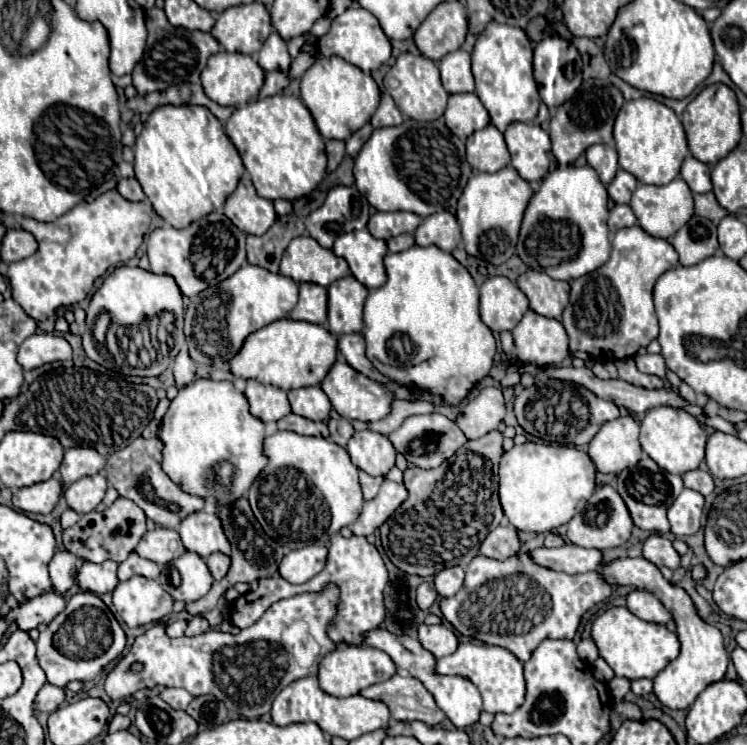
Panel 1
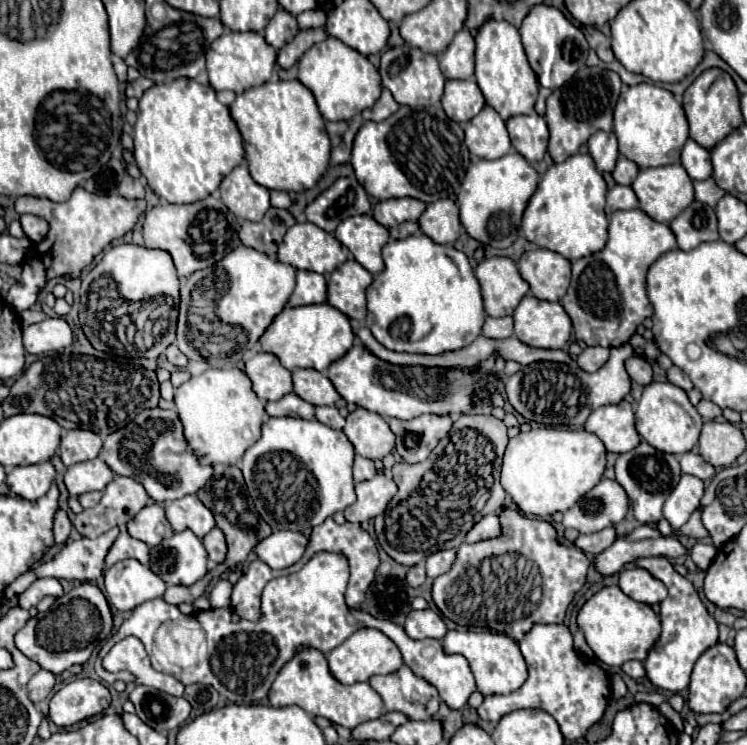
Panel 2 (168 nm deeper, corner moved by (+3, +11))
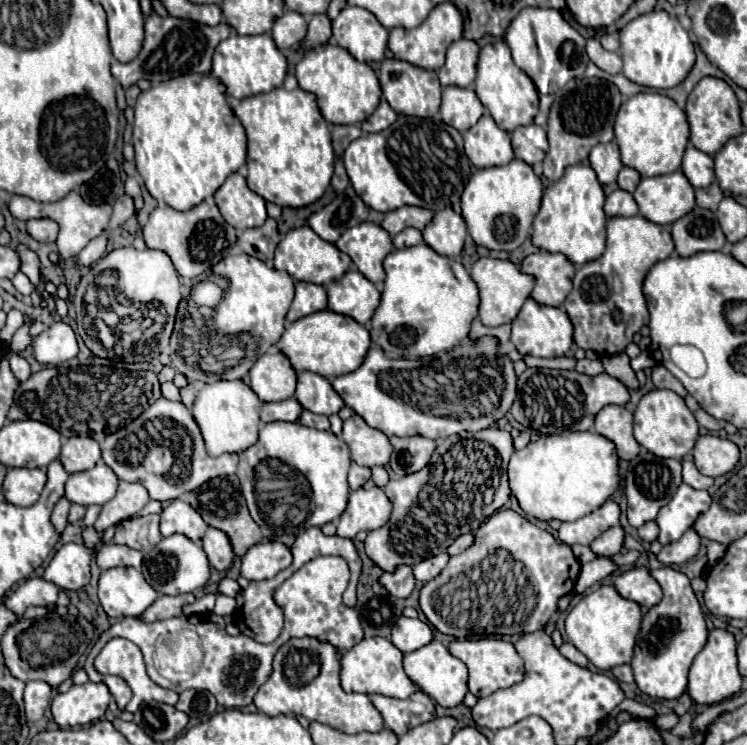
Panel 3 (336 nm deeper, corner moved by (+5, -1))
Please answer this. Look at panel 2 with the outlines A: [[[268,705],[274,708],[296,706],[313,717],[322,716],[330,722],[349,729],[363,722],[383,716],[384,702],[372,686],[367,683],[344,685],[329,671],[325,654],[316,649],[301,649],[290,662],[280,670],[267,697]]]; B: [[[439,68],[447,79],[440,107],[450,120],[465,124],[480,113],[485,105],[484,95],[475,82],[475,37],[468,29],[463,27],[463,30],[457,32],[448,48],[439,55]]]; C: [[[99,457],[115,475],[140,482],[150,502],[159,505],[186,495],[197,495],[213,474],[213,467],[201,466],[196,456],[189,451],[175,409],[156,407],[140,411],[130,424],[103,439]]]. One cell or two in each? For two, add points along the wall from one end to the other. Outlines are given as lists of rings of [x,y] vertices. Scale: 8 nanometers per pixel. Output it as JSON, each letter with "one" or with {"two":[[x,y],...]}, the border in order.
{"A":"one","B":{"two":[[474,78],[460,79],[447,79]]},"C":"one"}

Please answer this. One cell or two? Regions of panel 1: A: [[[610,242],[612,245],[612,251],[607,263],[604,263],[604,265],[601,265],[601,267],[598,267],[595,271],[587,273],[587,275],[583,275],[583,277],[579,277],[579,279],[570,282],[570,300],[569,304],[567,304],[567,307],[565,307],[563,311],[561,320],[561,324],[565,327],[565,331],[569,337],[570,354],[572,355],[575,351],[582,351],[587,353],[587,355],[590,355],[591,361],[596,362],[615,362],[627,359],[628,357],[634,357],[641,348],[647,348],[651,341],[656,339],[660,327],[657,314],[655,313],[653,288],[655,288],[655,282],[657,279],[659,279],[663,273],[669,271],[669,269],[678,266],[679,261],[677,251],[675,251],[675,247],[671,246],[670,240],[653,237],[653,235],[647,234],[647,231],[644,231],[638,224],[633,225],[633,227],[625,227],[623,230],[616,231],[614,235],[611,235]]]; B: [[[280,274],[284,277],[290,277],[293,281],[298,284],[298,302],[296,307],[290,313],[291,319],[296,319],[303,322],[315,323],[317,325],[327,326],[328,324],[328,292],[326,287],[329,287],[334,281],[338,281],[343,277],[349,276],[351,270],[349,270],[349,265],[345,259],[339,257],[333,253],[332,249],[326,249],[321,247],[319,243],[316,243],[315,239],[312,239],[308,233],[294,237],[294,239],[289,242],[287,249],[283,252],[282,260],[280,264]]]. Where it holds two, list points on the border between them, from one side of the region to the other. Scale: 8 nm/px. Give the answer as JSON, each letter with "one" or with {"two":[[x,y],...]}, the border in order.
{"A":"one","B":{"two":[[298,284],[302,281],[307,281],[316,282],[325,287]]}}

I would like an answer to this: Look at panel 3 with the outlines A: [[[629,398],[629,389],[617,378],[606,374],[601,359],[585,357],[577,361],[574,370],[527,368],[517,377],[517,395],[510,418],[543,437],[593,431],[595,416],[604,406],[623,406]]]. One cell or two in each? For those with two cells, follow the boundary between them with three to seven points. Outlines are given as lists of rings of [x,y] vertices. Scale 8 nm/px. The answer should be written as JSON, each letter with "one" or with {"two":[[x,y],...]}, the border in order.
{"A":{"two":[[574,369],[589,375],[604,372]]}}

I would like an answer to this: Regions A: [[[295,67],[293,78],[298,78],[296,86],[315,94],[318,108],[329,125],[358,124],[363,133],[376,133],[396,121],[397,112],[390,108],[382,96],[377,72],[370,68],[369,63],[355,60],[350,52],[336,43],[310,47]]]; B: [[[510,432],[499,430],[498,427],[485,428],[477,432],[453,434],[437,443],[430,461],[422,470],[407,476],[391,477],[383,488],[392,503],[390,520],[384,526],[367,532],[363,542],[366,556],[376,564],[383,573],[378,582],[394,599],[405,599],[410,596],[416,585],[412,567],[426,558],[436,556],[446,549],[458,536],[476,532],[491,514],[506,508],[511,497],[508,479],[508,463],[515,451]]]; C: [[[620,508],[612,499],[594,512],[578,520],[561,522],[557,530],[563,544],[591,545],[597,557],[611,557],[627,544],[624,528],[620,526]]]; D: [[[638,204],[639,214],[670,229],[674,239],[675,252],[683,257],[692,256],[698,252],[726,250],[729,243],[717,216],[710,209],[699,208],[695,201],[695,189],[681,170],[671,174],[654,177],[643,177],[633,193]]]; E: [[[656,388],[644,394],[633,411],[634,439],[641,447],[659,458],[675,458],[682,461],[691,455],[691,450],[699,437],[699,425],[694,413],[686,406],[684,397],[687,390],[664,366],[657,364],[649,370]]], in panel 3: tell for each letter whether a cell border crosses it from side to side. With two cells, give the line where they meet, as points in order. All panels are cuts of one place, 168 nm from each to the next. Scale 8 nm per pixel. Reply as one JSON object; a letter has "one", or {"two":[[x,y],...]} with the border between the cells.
{"A":{"two":[[382,96],[375,109],[359,125]]},"B":{"two":[[411,567],[401,563],[392,571],[383,571]]},"C":{"two":[[619,525],[608,527],[591,544]]},"D":{"two":[[696,207],[694,206],[668,226]]},"E":{"two":[[655,389],[667,388],[683,397]]}}

